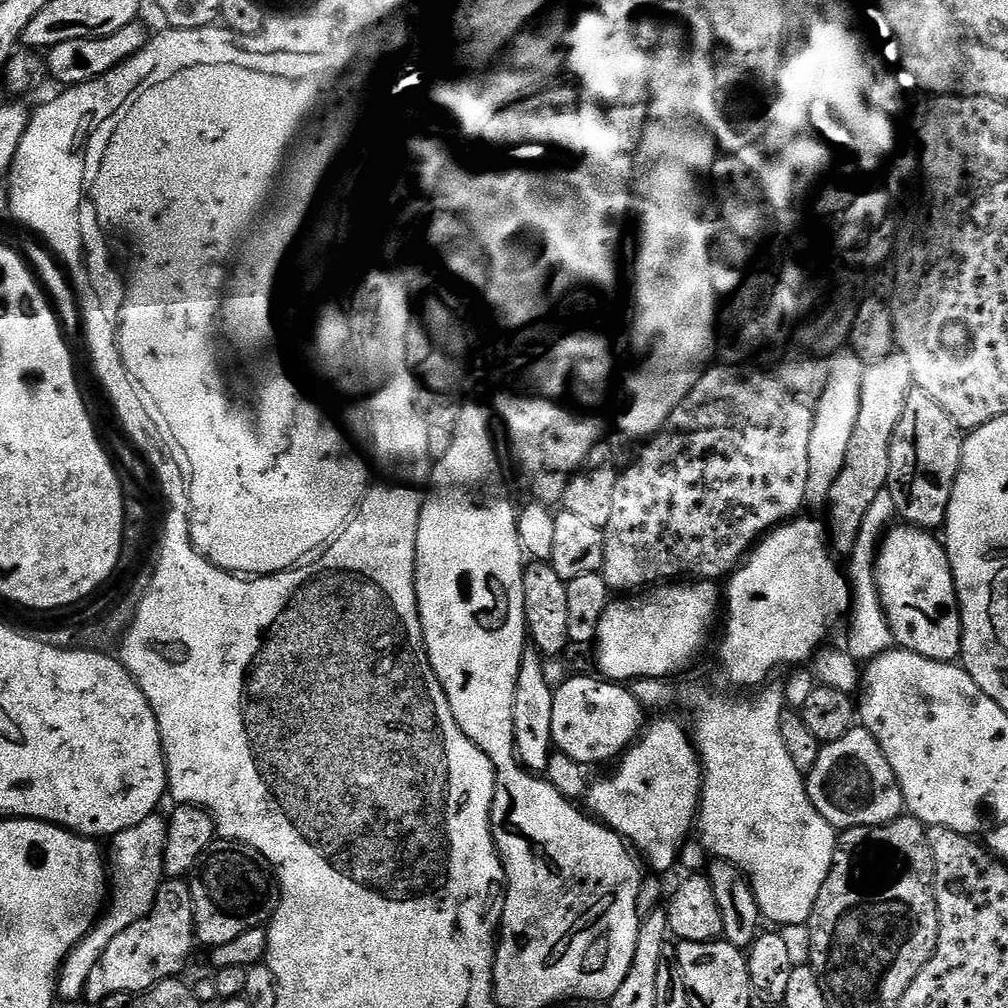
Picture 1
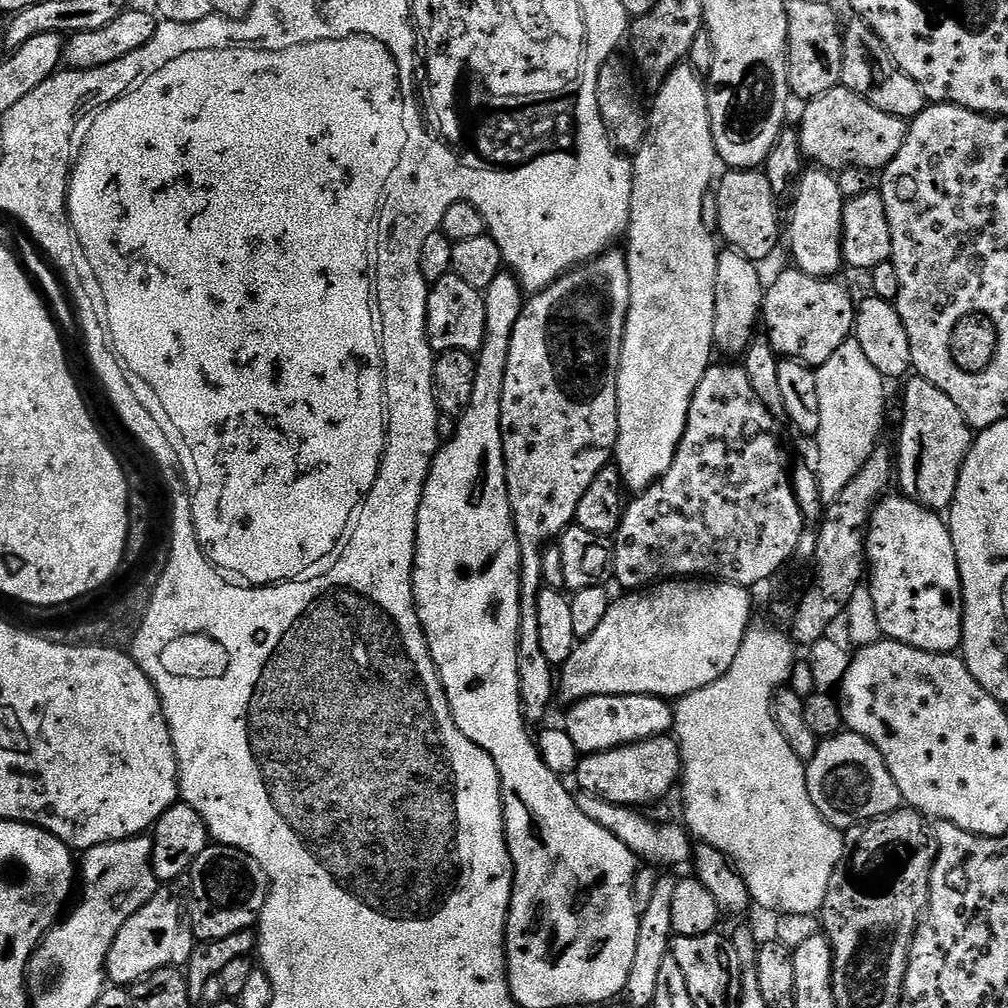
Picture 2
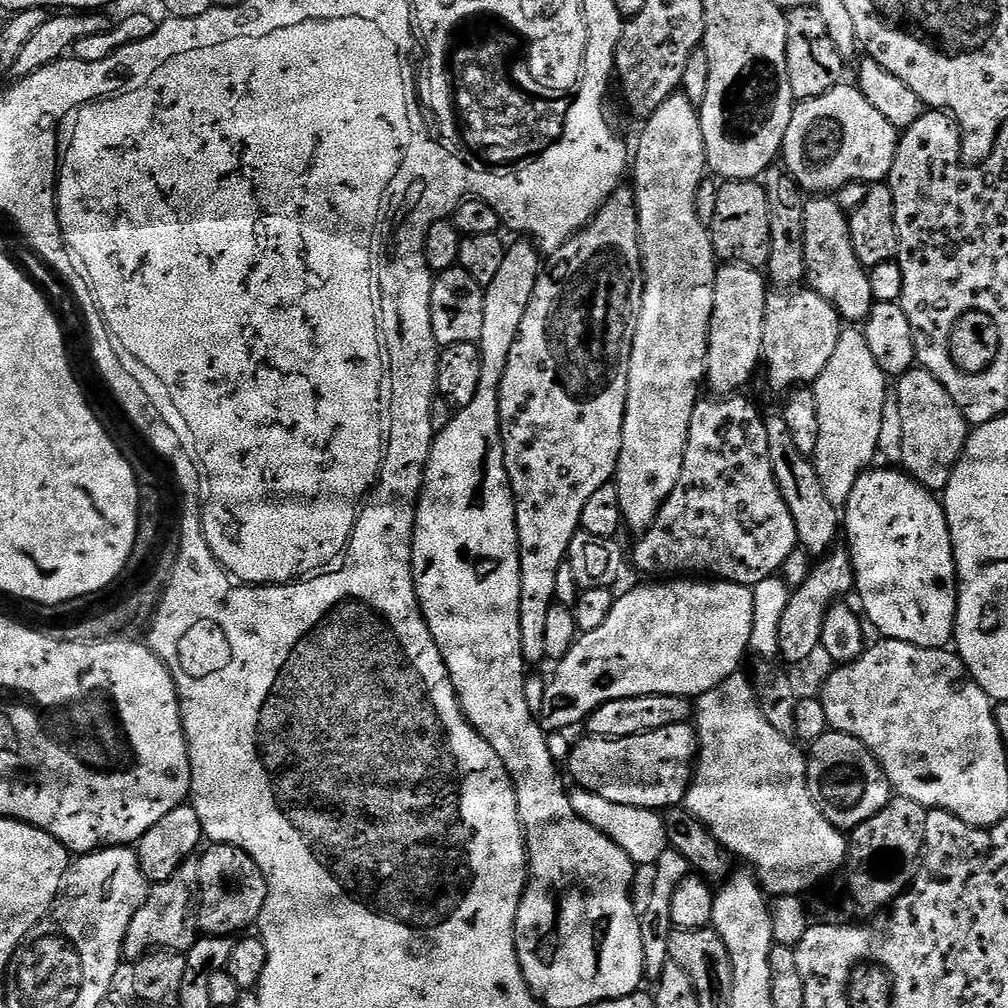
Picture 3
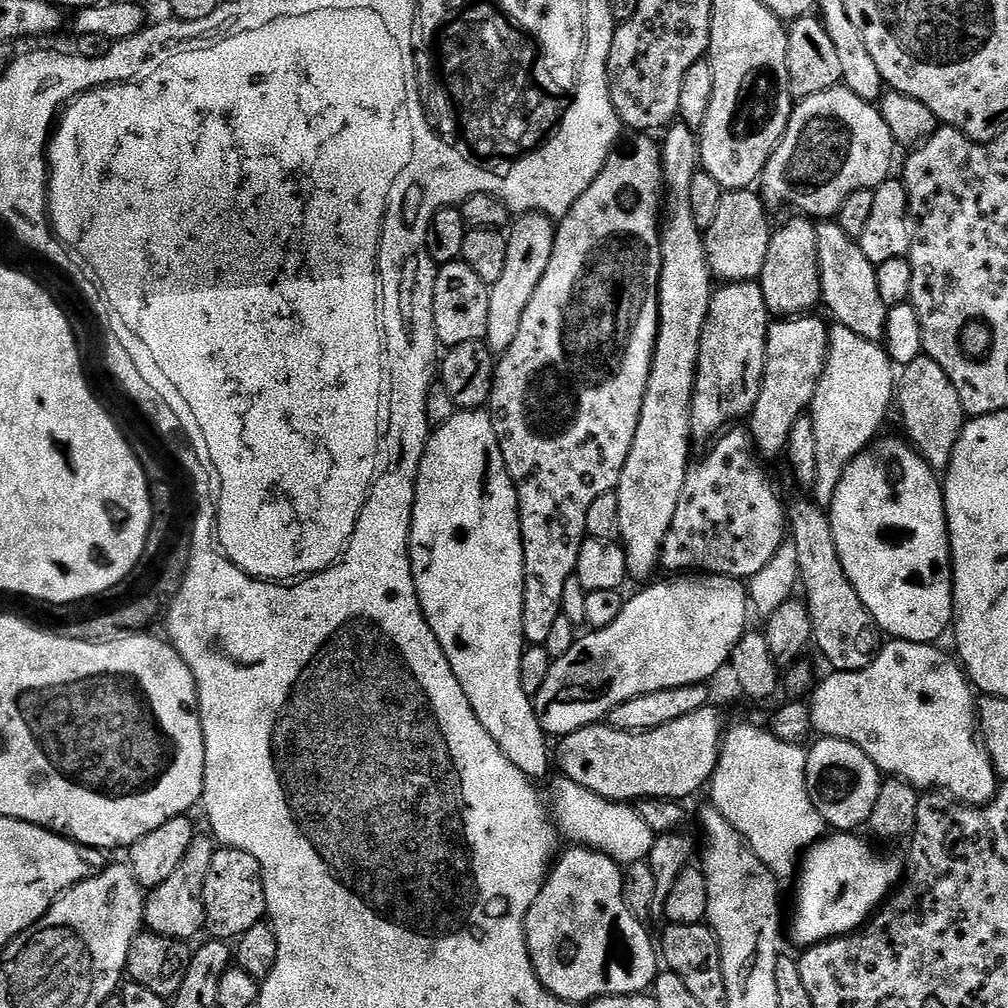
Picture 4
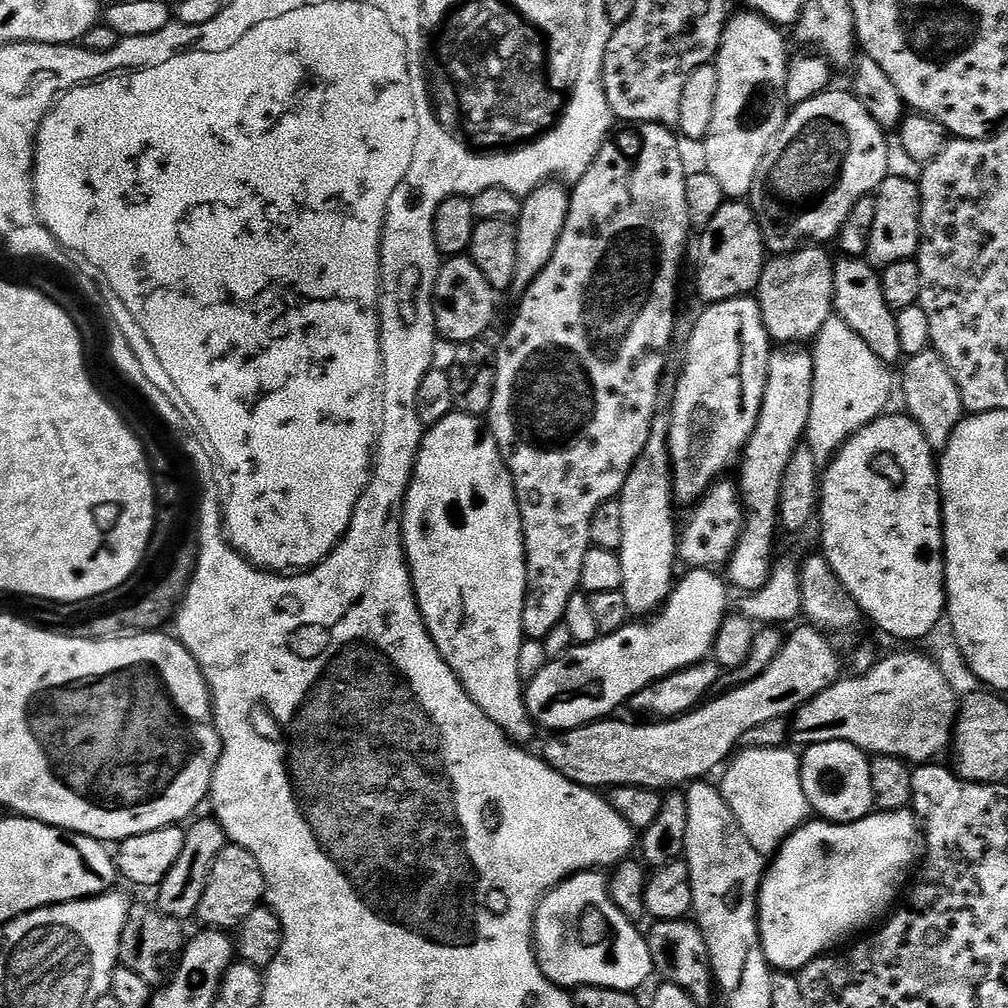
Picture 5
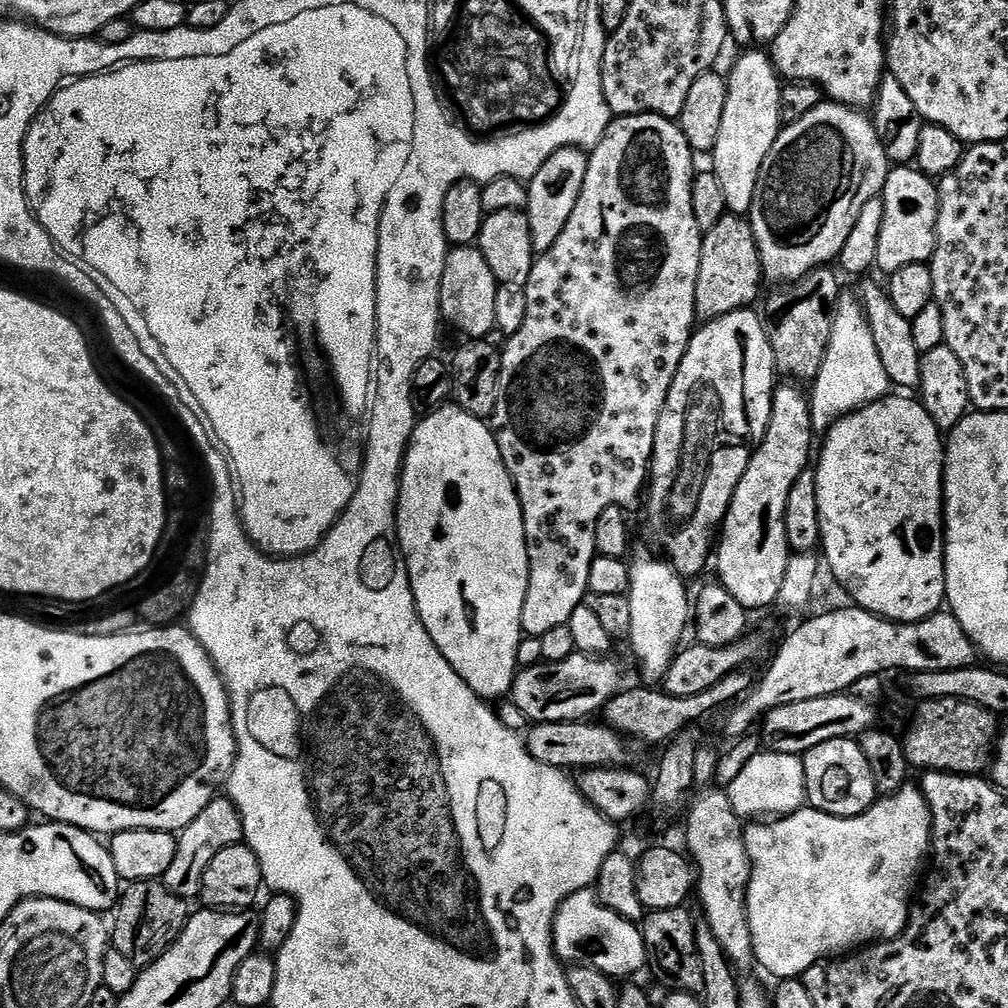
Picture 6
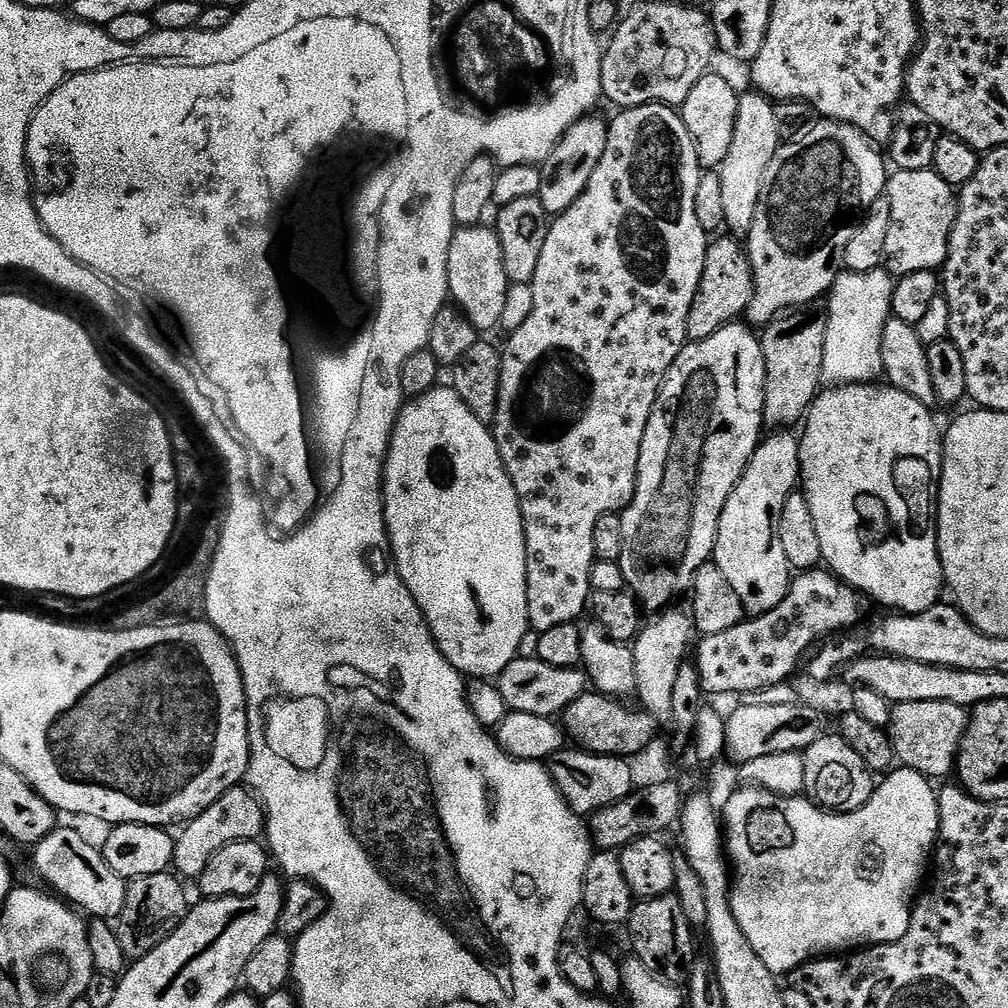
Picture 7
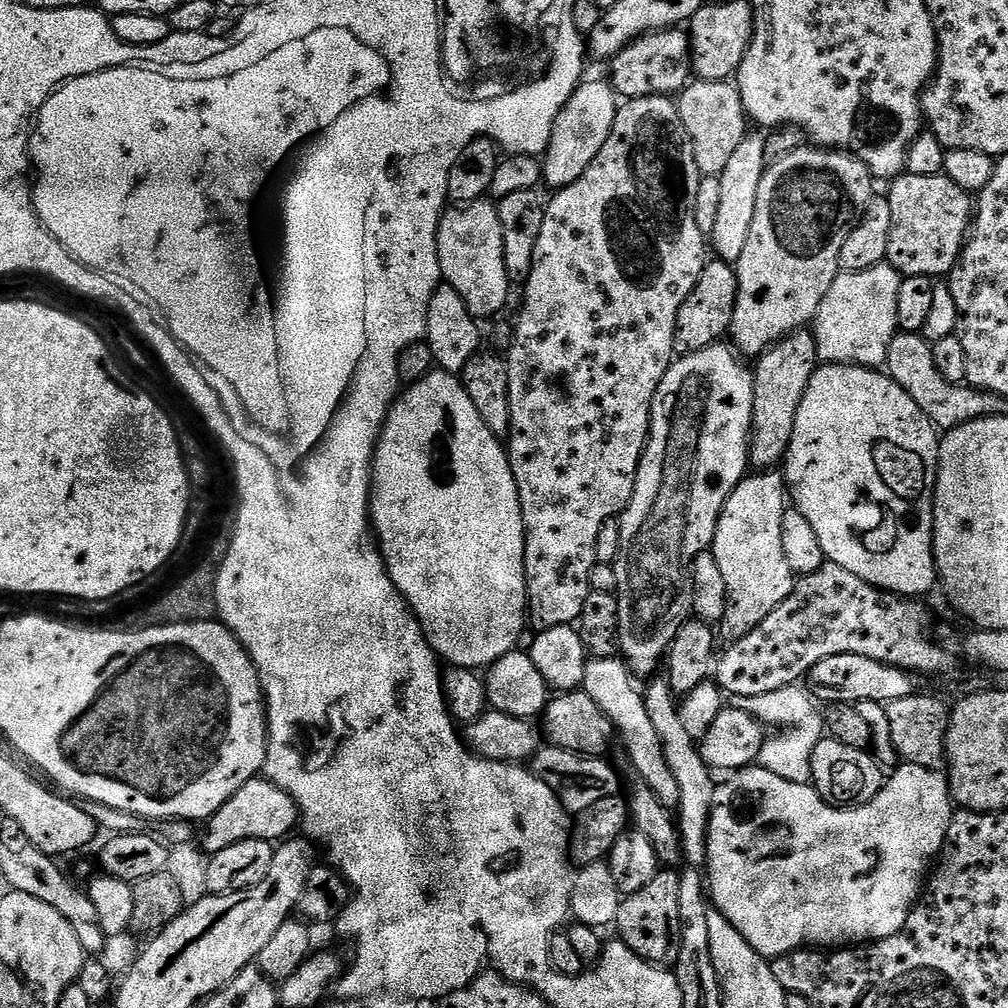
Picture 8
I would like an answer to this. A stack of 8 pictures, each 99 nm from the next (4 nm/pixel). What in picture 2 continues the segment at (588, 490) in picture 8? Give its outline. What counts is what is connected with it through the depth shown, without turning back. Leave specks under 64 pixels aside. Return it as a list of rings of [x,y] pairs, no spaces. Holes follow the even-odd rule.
[[[609,250],[603,252],[595,260],[589,260],[559,276],[549,288],[527,297],[522,314],[514,326],[514,334],[510,338],[510,350],[507,360],[503,361],[504,385],[502,386],[502,450],[504,451],[504,465],[506,466],[506,486],[512,507],[512,517],[516,523],[516,537],[520,543],[520,633],[518,634],[518,678],[520,679],[520,706],[524,710],[524,719],[529,725],[536,723],[548,712],[552,704],[552,696],[557,695],[558,688],[554,683],[554,665],[546,662],[546,653],[542,651],[542,641],[538,630],[538,594],[546,586],[546,578],[542,574],[542,558],[545,547],[551,545],[576,519],[578,502],[582,502],[582,494],[598,478],[598,474],[609,467],[616,450],[618,438],[618,370],[620,369],[620,355],[622,342],[626,330],[626,318],[630,310],[630,270],[628,257],[623,251]]]

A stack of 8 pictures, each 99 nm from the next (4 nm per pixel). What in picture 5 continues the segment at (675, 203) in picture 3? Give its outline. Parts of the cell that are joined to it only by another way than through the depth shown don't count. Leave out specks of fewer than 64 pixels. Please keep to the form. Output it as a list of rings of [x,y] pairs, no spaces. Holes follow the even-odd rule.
[[[657,422],[652,426],[650,442],[646,442],[646,450],[634,462],[630,474],[626,478],[626,486],[619,494],[622,506],[622,546],[620,561],[622,562],[622,586],[620,591],[626,594],[626,606],[630,606],[632,616],[644,618],[655,613],[668,603],[674,587],[674,577],[678,565],[678,520],[672,517],[674,497],[672,494],[672,459],[668,449],[669,425]]]

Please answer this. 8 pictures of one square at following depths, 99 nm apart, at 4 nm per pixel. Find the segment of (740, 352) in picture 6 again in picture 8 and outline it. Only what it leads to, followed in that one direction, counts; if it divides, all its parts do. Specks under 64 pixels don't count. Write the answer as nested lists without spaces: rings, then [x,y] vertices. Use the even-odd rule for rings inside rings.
[[[721,342],[706,346],[706,350],[692,352],[689,356],[681,356],[673,359],[672,365],[666,370],[666,378],[658,386],[652,403],[652,421],[648,431],[648,444],[644,448],[644,457],[640,459],[634,494],[630,498],[628,507],[620,513],[620,533],[622,534],[622,546],[620,547],[619,563],[622,568],[622,579],[618,589],[618,642],[620,643],[619,655],[628,665],[633,677],[648,678],[653,675],[656,667],[661,667],[662,661],[668,655],[668,647],[678,634],[685,620],[692,616],[692,563],[698,558],[698,554],[709,551],[712,539],[718,526],[718,518],[722,514],[722,506],[730,498],[730,494],[739,486],[749,471],[748,462],[748,437],[752,435],[752,415],[754,414],[754,382],[752,372],[741,360],[735,351],[727,343]]]

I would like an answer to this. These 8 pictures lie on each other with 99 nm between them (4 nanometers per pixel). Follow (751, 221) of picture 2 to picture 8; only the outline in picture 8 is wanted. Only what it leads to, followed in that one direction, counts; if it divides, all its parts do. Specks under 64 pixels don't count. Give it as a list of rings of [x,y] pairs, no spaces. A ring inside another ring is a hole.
[[[719,258],[709,259],[704,265],[694,290],[690,290],[690,298],[686,298],[686,302],[682,302],[682,310],[678,310],[674,330],[677,357],[706,350],[706,346],[721,343],[728,336],[728,327],[734,318],[737,294],[738,278],[735,267]]]

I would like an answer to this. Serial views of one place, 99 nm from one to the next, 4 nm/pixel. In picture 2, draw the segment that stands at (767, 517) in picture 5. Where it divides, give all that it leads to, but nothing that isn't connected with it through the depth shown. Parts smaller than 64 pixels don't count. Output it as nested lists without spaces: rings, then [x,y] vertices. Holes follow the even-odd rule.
[[[789,267],[764,293],[762,328],[776,355],[789,360],[800,360],[812,369],[821,368],[853,335],[857,305],[852,296],[832,278],[802,274]]]

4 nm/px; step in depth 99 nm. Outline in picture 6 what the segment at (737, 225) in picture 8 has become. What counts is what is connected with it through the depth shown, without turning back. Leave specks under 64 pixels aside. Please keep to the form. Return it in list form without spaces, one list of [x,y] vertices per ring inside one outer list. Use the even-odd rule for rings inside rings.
[[[748,50],[740,55],[744,56],[737,58],[732,73],[726,76],[726,110],[722,110],[722,130],[718,130],[718,142],[710,153],[710,168],[715,172],[718,182],[722,182],[722,195],[726,198],[728,212],[733,216],[747,217],[752,210],[762,162],[766,162],[766,154],[770,154],[770,146],[774,146],[782,127],[782,80],[767,51]]]

